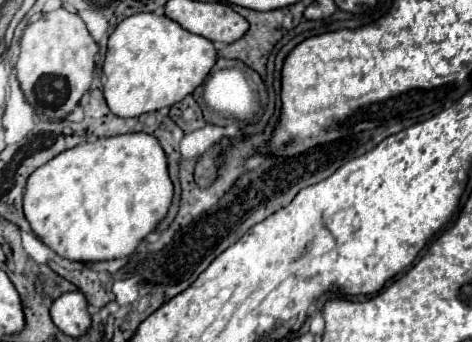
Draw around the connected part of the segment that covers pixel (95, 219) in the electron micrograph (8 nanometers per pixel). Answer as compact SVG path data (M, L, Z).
M129 133L101 137L95 143L83 143L41 165L29 179L23 195L23 211L33 233L57 255L71 261L107 261L129 257L139 243L167 215L173 199L173 183L167 171L167 159L157 139L147 133Z

